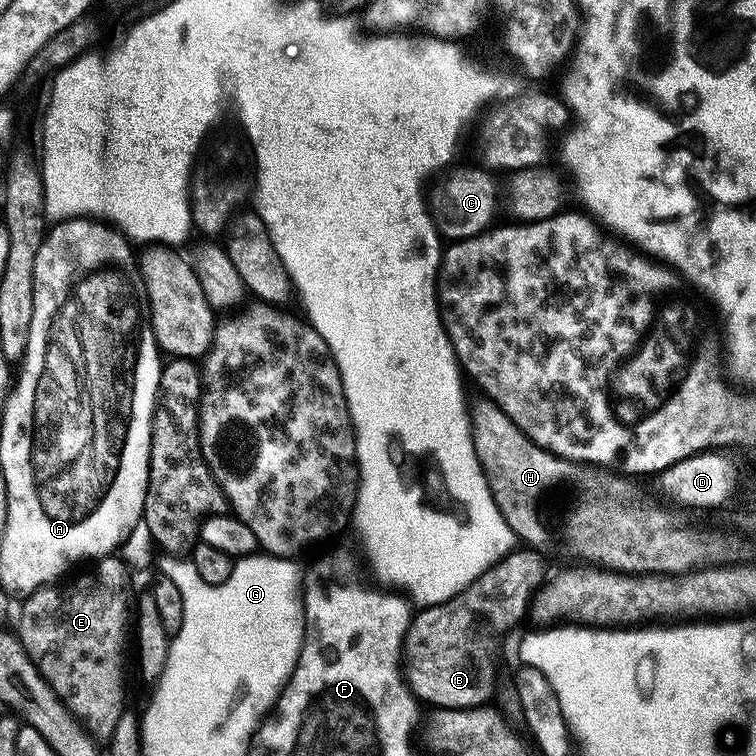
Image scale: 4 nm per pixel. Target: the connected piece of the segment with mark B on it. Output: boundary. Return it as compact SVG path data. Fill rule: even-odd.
M531 550L520 551L524 552L510 552L493 568L481 572L478 579L465 583L454 599L421 607L413 615L408 633L404 635L404 656L406 679L417 700L425 705L433 704L431 707L436 710L478 708L491 701L488 699L496 688L496 671L500 668L500 647L504 644L504 635L514 631L523 622L528 603L534 600L532 587L545 579L544 568L540 565L541 557Z

